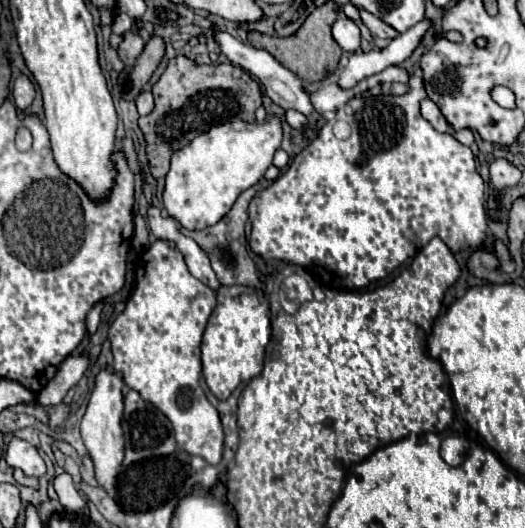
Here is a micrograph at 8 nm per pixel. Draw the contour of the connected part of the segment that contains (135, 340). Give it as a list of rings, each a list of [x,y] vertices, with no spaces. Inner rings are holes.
[[[156,241],[142,255],[142,265],[138,271],[138,281],[132,297],[126,303],[126,309],[114,319],[108,331],[114,353],[114,369],[124,377],[124,383],[138,391],[142,399],[156,405],[172,423],[176,433],[176,443],[190,455],[202,457],[210,465],[218,465],[224,455],[224,431],[218,417],[218,411],[206,399],[200,387],[200,343],[206,329],[208,317],[216,307],[216,291],[190,275],[182,253],[176,247],[170,247],[168,241]]]

